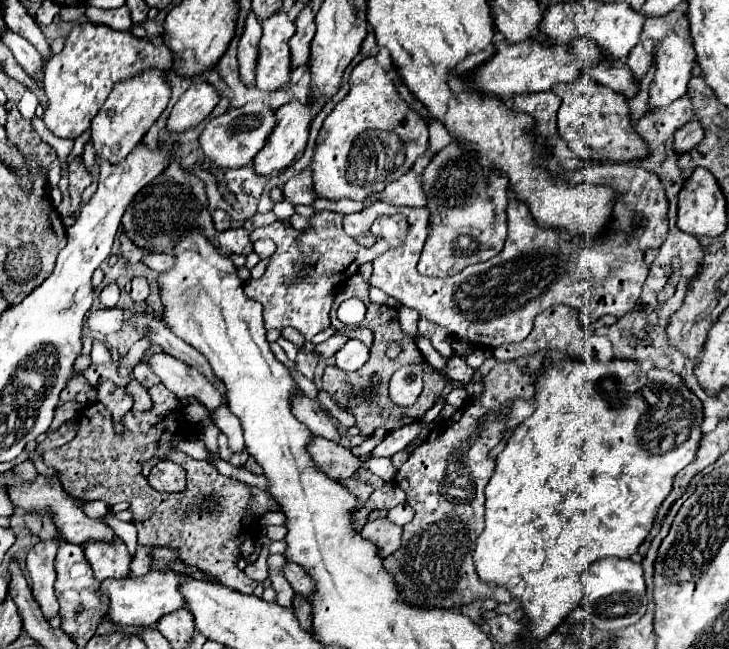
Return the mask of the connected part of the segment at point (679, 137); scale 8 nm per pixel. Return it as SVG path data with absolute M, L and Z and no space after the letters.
M692 120L690 124L684 124L682 128L678 128L678 132L674 136L676 152L692 150L702 140L702 136L704 136L704 132L702 132L702 126L698 124L698 120Z

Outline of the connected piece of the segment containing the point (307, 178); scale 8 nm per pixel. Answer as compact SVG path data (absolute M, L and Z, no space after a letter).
M304 170L302 174L298 174L292 180L288 180L284 184L284 196L294 206L296 204L310 206L318 198L318 194L314 192L314 184L312 184L312 172L310 170Z

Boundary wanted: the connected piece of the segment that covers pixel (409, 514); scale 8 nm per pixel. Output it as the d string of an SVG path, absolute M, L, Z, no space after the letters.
M399 504L398 506L390 509L387 514L387 518L399 525L404 526L404 524L408 524L410 520L414 517L414 510L408 506L408 504Z

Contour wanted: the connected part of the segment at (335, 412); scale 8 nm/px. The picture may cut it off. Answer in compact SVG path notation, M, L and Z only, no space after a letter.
M320 392L320 402L322 402L322 406L324 406L324 410L330 414L330 416L334 416L340 424L344 424L346 428L350 428L350 426L354 426L354 416L350 414L350 412L346 412L340 404L336 404L326 392Z

